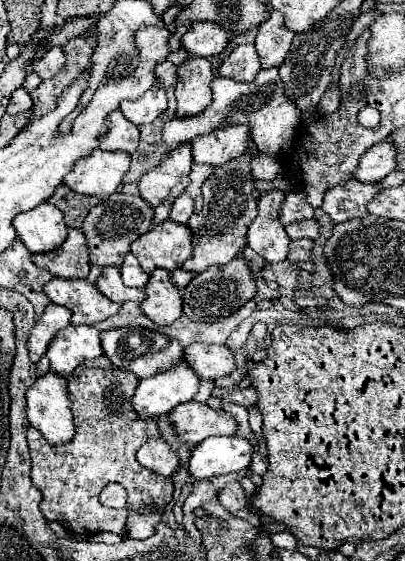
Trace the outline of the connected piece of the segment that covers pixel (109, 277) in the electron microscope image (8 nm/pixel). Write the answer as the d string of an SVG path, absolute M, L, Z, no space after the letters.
M105 267L101 277L97 279L95 287L111 301L115 303L125 303L125 301L143 301L145 299L145 293L143 289L131 289L131 287L125 287L123 281L121 281L121 273L117 267Z

